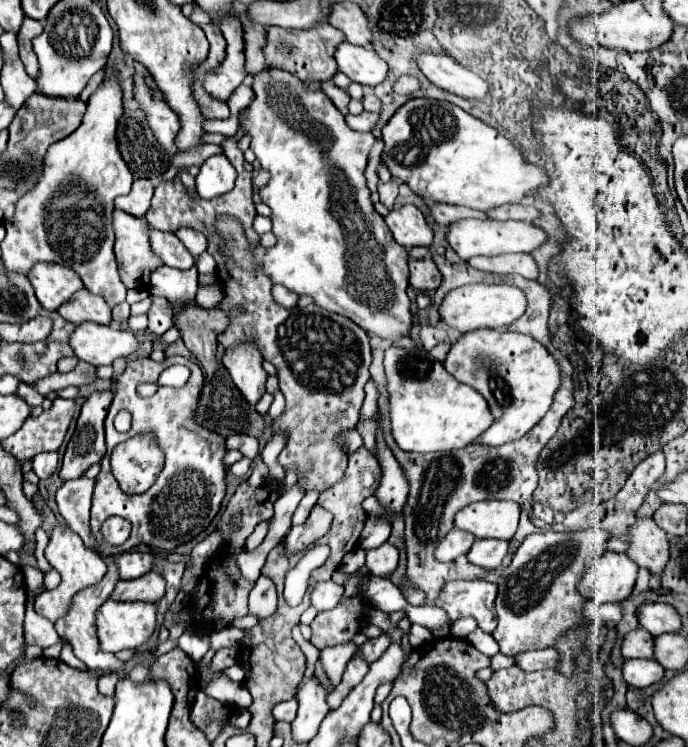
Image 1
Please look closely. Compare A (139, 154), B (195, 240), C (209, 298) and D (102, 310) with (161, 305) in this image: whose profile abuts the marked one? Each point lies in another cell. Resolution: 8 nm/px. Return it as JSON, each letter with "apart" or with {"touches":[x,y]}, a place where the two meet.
{"A":"apart","B":"apart","C":"apart","D":"apart"}

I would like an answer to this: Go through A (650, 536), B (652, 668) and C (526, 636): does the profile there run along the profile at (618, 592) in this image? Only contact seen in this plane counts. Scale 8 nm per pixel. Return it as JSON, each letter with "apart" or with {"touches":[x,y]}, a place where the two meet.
{"A":{"touches":[631,560]},"B":"apart","C":{"touches":[581,591]}}

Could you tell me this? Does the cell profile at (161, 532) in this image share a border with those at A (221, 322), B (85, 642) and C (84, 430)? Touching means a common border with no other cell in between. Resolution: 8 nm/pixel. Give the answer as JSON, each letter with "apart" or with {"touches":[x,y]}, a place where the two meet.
{"A":{"touches":[200,366]},"B":{"touches":[108,554]},"C":{"touches":[104,428]}}

